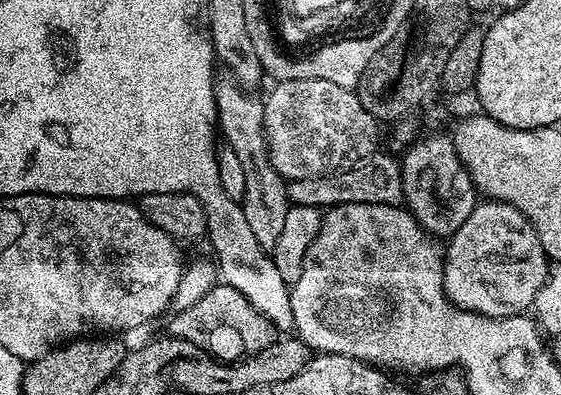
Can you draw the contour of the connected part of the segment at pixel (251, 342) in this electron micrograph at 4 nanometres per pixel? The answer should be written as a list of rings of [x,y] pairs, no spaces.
[[[215,285],[201,300],[186,311],[174,313],[169,319],[168,333],[182,342],[192,342],[219,362],[235,362],[267,348],[275,341],[273,325],[235,288]]]

